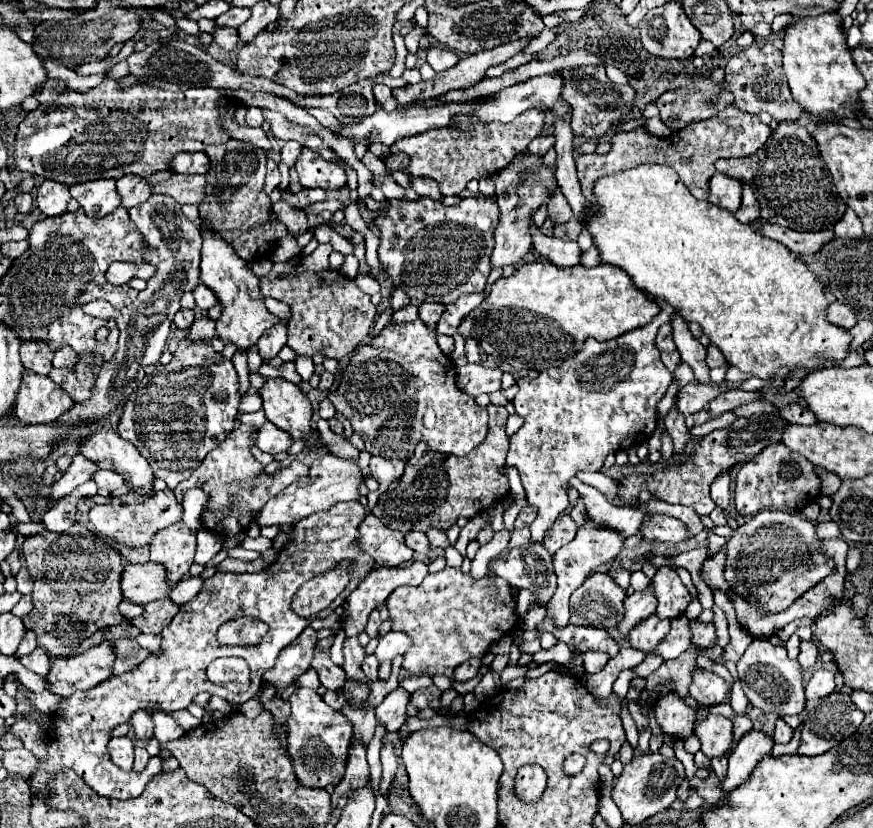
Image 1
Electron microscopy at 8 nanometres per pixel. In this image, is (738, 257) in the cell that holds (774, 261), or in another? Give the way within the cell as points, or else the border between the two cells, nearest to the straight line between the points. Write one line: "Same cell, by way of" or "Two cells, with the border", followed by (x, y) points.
Same cell, by way of (756, 260)

